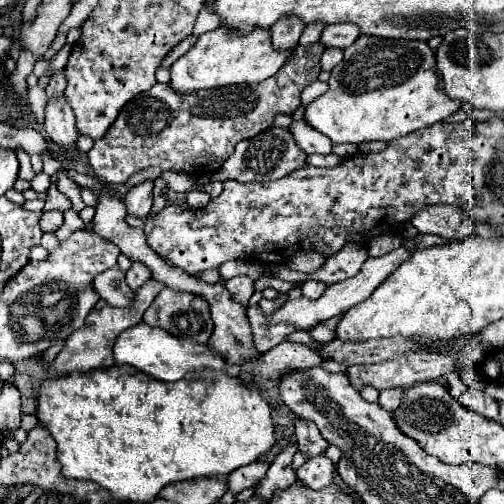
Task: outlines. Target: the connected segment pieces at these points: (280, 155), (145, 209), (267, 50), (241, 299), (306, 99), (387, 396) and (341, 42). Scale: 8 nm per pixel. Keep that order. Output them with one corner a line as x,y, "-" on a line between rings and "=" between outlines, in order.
267,128
265,132
261,132
255,138
243,140
241,144
237,144
235,152
229,156
229,160
223,164
221,170
217,170
213,176
205,176
201,180
197,180
197,188
213,182
213,180
237,180
237,182
265,182
265,180
279,180
295,170
299,170
301,166
305,166
305,158
307,154
301,152
301,148
297,146
293,134
287,128
=
145,180
133,186
125,194
125,206
127,206
129,216
145,218
153,206
153,180
=
223,26
217,32
201,34
197,44
171,66
171,86
175,88
175,92
185,94
229,84
263,82
265,78
271,78
279,72
279,68
285,66
285,62
291,58
291,52
293,48
273,48
269,28
255,28
253,32
249,32
249,36
243,36
239,32
229,32
229,28
=
237,276
225,282
225,288
231,292
231,298
243,306
247,306
249,298
253,296
255,288
253,288
253,280
247,276
=
316,80
311,83
301,93
301,104
305,107
307,104
311,103
314,99
321,96
328,90
328,83
=
391,388
391,390
383,390
381,396
379,396
379,404
383,404
385,410
393,412
393,408
397,408
399,400
403,396
403,390
401,388
=
341,22
341,24
329,24
321,34
321,44
327,48
349,48
357,38
361,36
361,28
357,24

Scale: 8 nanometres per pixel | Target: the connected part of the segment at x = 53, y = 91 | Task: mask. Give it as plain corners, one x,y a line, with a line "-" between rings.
59,70
57,74
51,76
49,80
49,86
47,86
47,96
53,98
53,96
61,96
63,90
67,88
67,78
65,78
65,72

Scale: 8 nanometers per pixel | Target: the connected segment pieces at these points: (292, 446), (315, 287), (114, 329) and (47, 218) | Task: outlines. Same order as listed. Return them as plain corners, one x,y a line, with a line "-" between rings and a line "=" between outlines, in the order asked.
291,436
291,440
285,446
285,450
273,460
269,472
259,482
259,486
255,490
257,496
263,496
265,500
271,500
271,496
273,496
275,490
289,488
297,480
297,474
295,474
295,470
291,466
295,452
297,452
297,440
295,440
295,436
=
307,280
307,282
301,286
303,294
309,296
309,298
321,296
321,294
325,292
325,288
327,288
327,284
325,284
325,282
317,282
317,280
=
151,278
151,280
147,280
139,288
139,292
135,292
135,300
131,302
131,306
127,306
127,308
111,308
111,306
105,306
101,310
89,312
89,316
85,318
85,324
77,332
73,332
69,336
69,340
65,340
63,350
57,354
57,358
49,366
49,374
51,376
59,376
59,374
63,376
63,374
69,374
73,370
87,372
87,370
95,370
95,368
109,368
109,366
113,366
115,364
115,360
113,360
113,342
115,342
115,338
123,330
127,330
127,328
131,328
131,326
135,326
135,324
141,322
145,310
151,306
151,302
155,300
155,296
163,288
165,288
163,282
157,282
157,280
=
45,212
39,226
41,232
55,232
63,224
63,214
61,212

